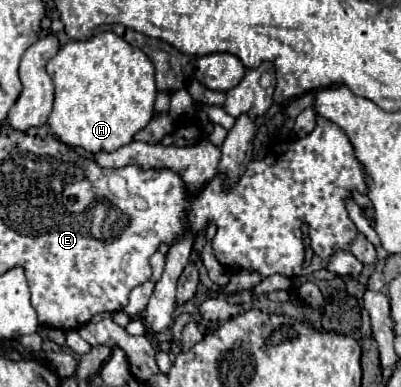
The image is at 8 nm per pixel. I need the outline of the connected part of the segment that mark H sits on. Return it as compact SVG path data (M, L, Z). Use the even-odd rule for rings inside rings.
M112 31L96 33L86 41L68 41L46 65L54 81L54 109L48 125L54 135L88 153L110 153L128 145L154 115L154 65L138 49Z

